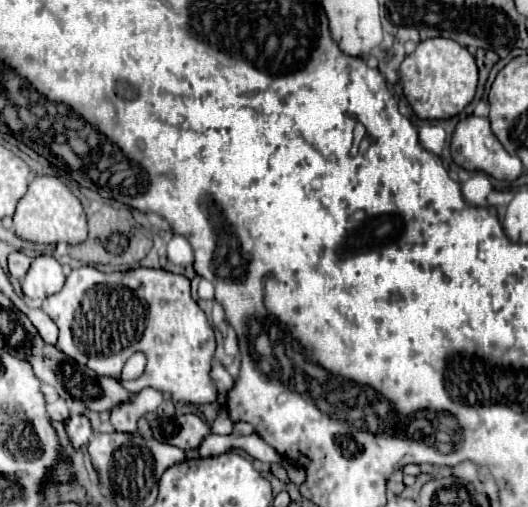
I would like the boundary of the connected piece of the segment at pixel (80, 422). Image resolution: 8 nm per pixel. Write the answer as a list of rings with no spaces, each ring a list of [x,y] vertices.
[[[74,415],[66,421],[66,433],[68,433],[68,443],[74,451],[78,451],[82,445],[88,443],[92,429],[90,429],[90,421],[84,415]]]

